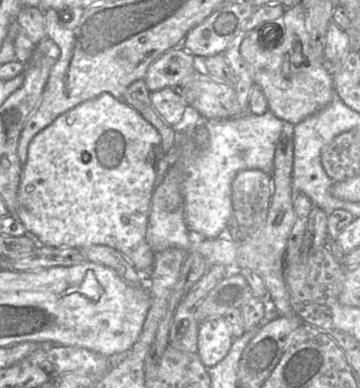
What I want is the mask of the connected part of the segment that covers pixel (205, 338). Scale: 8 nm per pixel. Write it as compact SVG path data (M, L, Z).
M225 316L206 320L198 327L198 355L206 367L220 362L229 352L234 340L231 324Z

